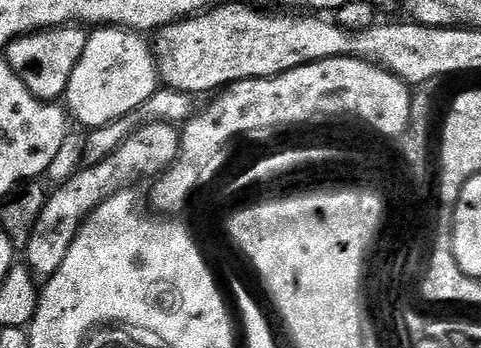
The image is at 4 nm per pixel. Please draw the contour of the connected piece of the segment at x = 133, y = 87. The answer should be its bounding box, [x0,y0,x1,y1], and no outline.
[70,26,160,130]

